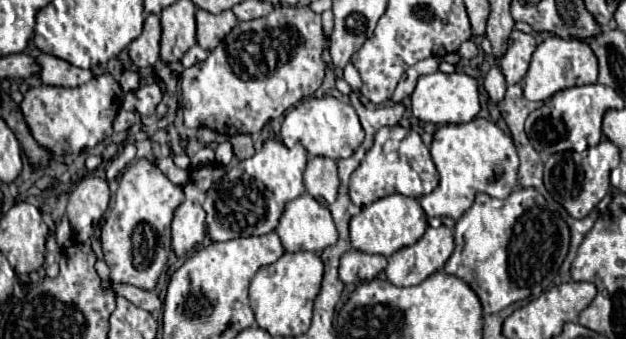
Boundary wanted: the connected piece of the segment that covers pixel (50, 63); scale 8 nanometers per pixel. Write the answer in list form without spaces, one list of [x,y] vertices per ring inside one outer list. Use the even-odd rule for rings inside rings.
[[[40,54],[36,58],[36,64],[40,66],[38,78],[48,86],[80,86],[93,78],[90,70],[76,68],[50,54]]]

